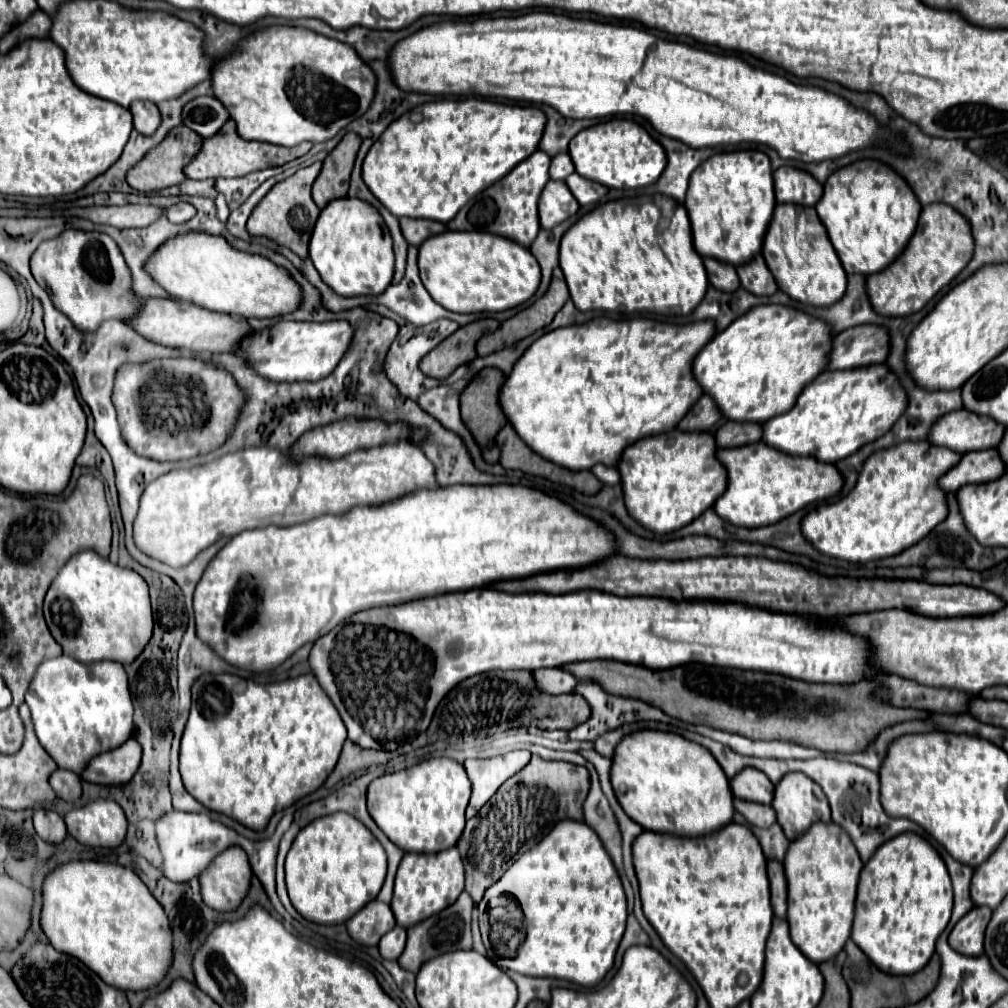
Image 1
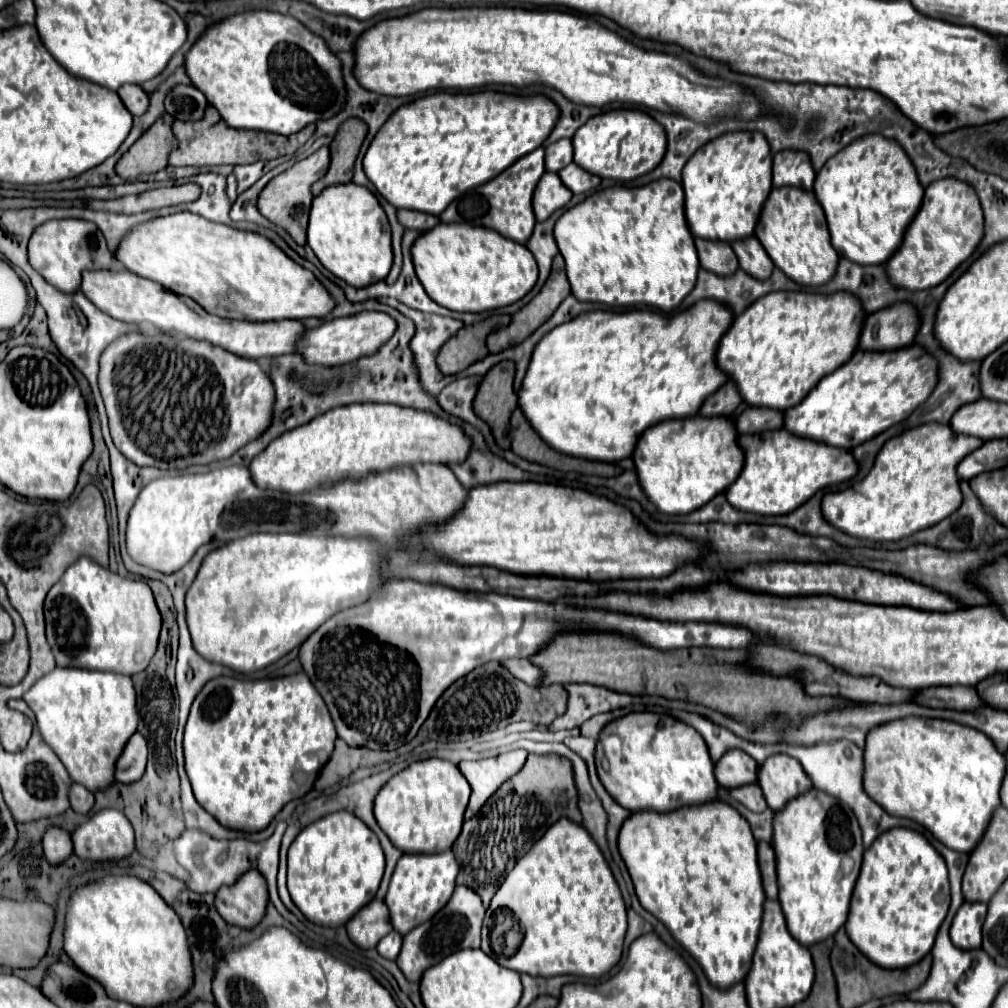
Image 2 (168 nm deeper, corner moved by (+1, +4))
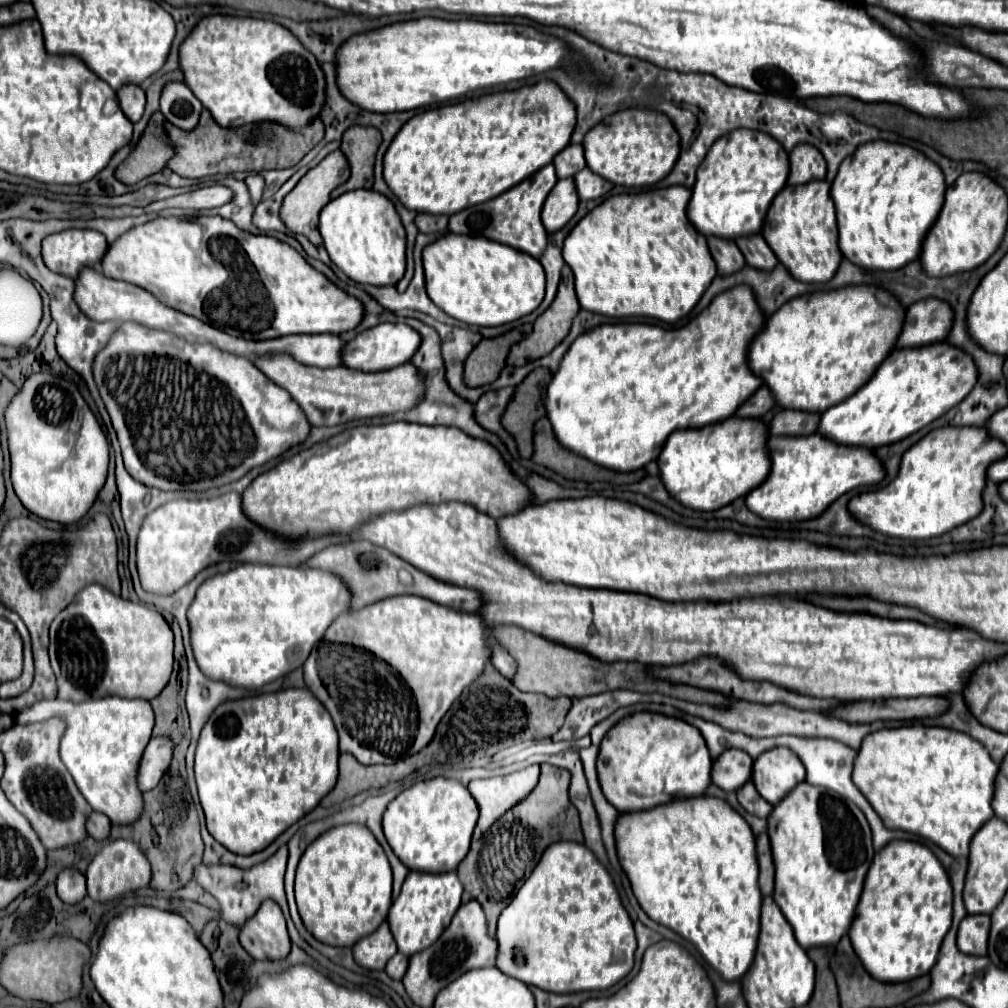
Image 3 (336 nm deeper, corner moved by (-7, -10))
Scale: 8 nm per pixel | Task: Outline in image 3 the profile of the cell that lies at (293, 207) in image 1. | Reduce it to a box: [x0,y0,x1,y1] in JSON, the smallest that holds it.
[282,149,350,247]

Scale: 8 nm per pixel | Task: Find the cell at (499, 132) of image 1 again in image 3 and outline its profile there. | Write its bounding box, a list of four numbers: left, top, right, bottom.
[384,81,576,215]

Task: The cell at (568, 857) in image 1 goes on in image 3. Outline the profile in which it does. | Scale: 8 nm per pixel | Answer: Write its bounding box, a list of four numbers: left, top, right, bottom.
[496,841,636,993]

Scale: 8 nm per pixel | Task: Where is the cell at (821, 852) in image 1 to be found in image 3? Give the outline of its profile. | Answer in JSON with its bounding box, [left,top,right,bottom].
[768,783,872,947]

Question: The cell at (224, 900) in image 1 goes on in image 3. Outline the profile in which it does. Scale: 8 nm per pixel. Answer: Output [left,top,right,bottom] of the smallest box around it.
[240,901,292,961]

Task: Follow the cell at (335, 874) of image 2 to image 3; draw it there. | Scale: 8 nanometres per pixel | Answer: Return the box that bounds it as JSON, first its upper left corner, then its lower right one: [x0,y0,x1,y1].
[296,823,392,947]

